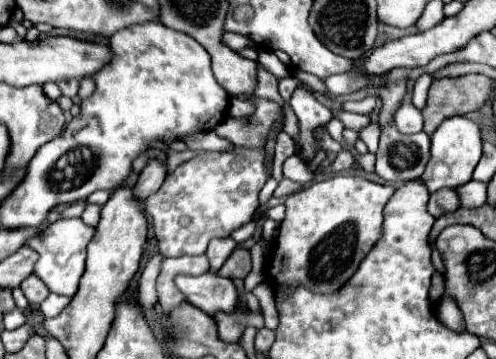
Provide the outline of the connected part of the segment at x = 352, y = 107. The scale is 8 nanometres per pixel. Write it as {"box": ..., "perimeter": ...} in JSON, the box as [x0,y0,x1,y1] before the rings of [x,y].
{"box":[343,95,377,113],"perimeter":[[[369,95],[361,101],[347,101],[343,103],[343,109],[345,111],[353,111],[353,113],[371,113],[375,109],[375,103],[377,103],[377,97],[375,95]]]}

